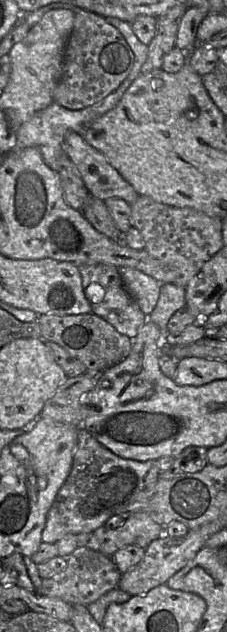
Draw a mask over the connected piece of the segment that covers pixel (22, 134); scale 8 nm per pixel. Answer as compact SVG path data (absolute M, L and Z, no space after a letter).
M107 17L105 19L108 23L118 29L134 54L134 63L126 79L115 91L105 97L102 101L81 110L69 110L57 103L52 102L48 107L37 112L31 119L23 123L16 133L16 149L23 149L27 147L38 148L45 164L56 172L59 172L60 157L65 155L63 152L63 142L65 137L69 133L77 133L83 137L90 125L97 118L114 108L122 98L125 91L129 88L131 83L141 73L141 67L147 58L147 45L143 44L135 36L129 22L123 21L116 17Z

